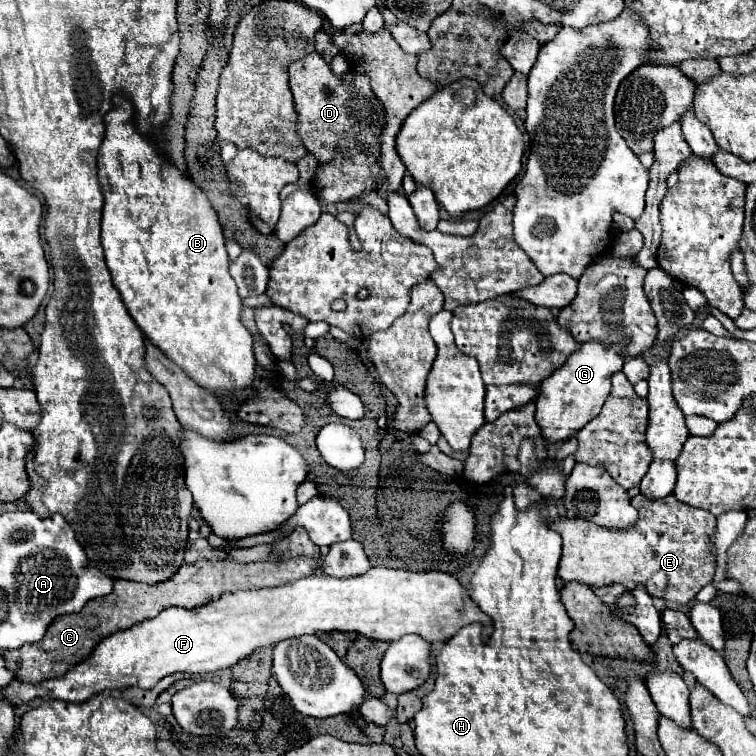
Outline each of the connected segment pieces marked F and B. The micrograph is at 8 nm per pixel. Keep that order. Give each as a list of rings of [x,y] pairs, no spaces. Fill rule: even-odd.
[[[369,568],[361,576],[349,578],[333,578],[325,574],[313,574],[303,580],[295,580],[283,586],[273,588],[257,588],[257,590],[237,590],[223,594],[217,602],[209,602],[195,610],[183,608],[167,608],[159,616],[141,622],[125,632],[119,632],[111,638],[105,638],[101,646],[95,648],[95,654],[83,662],[83,666],[75,666],[63,678],[53,678],[41,684],[23,684],[13,680],[11,686],[3,692],[11,704],[29,702],[37,696],[41,698],[57,698],[65,702],[85,702],[91,696],[103,690],[139,686],[139,688],[153,688],[163,676],[175,672],[191,672],[191,674],[205,674],[215,672],[221,668],[231,668],[239,660],[247,658],[257,648],[273,646],[281,640],[295,638],[301,634],[317,634],[317,632],[357,632],[367,638],[375,640],[399,640],[405,634],[417,634],[429,642],[447,642],[459,628],[481,622],[485,626],[485,640],[489,636],[489,618],[479,610],[479,606],[471,600],[469,592],[459,584],[459,580],[445,572],[409,572],[409,570],[389,570],[389,568]]]
[[[115,98],[115,110],[111,110],[111,114],[105,114],[107,120],[107,130],[105,130],[105,140],[99,148],[99,158],[97,158],[97,166],[99,166],[99,182],[105,194],[105,206],[103,206],[103,220],[101,220],[101,244],[105,250],[105,260],[107,260],[107,268],[113,276],[113,286],[119,290],[123,304],[127,306],[127,312],[131,314],[131,318],[135,320],[135,324],[141,328],[141,332],[145,334],[145,338],[157,346],[173,364],[177,364],[181,370],[187,372],[187,376],[197,382],[201,388],[209,390],[215,396],[225,396],[225,394],[239,394],[243,390],[253,388],[255,382],[255,356],[253,356],[253,336],[251,332],[243,326],[241,322],[241,312],[243,312],[243,302],[237,294],[237,286],[235,280],[229,274],[229,258],[225,252],[225,238],[223,238],[222,226],[217,220],[217,214],[211,206],[211,202],[207,200],[207,196],[189,180],[185,178],[173,164],[169,164],[167,158],[163,158],[155,146],[151,142],[147,142],[131,124],[131,106],[127,106],[127,102],[123,102],[123,98]]]

